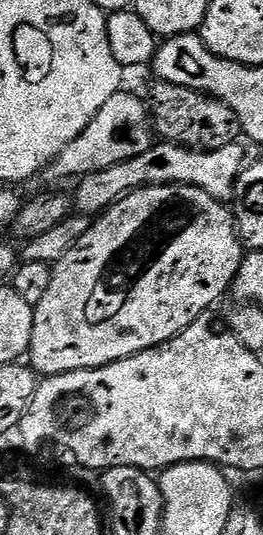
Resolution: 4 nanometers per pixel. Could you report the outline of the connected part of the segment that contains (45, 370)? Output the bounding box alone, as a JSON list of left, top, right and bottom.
[27,185,246,377]

